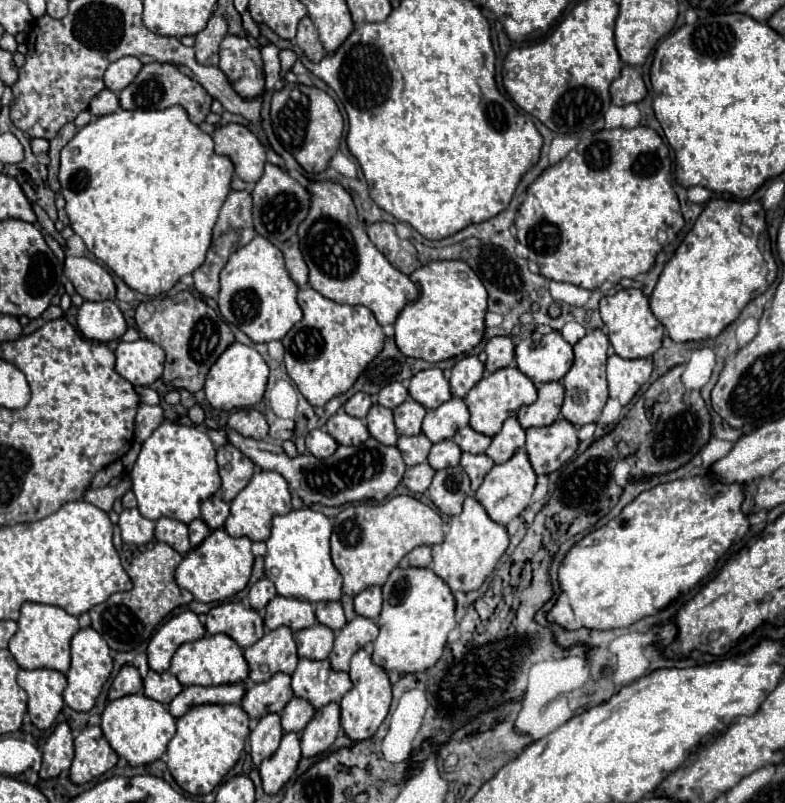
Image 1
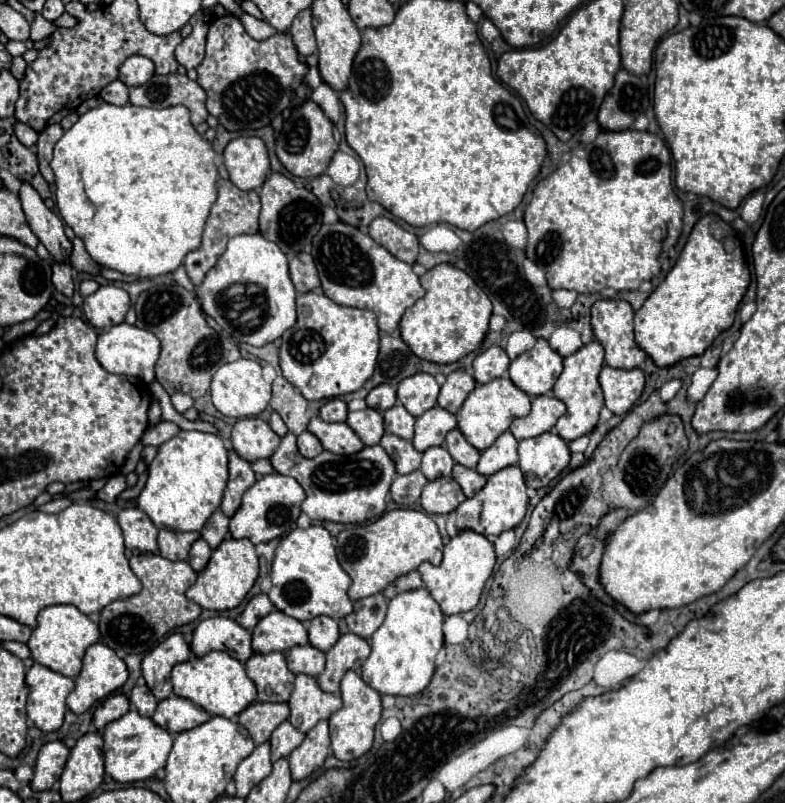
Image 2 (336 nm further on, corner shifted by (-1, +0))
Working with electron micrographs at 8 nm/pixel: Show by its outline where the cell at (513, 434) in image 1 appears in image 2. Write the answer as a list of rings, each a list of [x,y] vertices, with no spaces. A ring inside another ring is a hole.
[[[505,431],[503,435],[497,437],[497,441],[485,449],[481,453],[481,459],[479,459],[479,465],[477,465],[477,471],[483,473],[483,475],[493,475],[509,465],[517,465],[519,461],[519,455],[517,455],[517,439],[513,437],[511,431]]]

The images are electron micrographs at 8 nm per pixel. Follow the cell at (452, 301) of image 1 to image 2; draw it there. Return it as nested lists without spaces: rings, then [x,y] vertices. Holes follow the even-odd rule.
[[[439,263],[421,277],[425,295],[405,311],[401,319],[401,339],[409,349],[433,363],[453,363],[467,353],[479,349],[489,331],[491,301],[485,291],[459,267],[451,263]]]

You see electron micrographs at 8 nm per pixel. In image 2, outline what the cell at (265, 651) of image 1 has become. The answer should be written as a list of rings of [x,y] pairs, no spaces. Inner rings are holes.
[[[281,651],[253,653],[245,669],[257,685],[257,701],[289,701],[295,675],[289,671]]]

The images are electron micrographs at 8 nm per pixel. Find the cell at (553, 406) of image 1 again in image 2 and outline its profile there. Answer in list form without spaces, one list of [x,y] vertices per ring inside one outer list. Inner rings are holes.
[[[539,395],[531,397],[531,413],[525,417],[519,417],[511,423],[509,431],[515,435],[517,441],[537,437],[545,431],[551,431],[557,423],[557,419],[565,413],[563,401],[559,401],[555,395]]]

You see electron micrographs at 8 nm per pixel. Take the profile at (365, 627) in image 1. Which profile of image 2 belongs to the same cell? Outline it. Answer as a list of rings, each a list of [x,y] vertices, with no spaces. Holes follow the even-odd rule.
[[[345,633],[339,637],[339,641],[327,651],[327,665],[325,671],[317,677],[317,683],[323,691],[327,693],[339,693],[339,683],[343,675],[349,669],[359,671],[365,659],[371,653],[371,645],[367,639],[355,635],[355,633]]]

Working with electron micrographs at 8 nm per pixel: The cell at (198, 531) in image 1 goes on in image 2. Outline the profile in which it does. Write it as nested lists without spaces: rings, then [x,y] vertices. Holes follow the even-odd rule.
[[[199,537],[199,541],[195,541],[195,545],[191,547],[191,553],[189,553],[189,563],[195,571],[201,571],[207,561],[211,557],[211,547],[207,545],[207,541],[203,541],[203,537]]]

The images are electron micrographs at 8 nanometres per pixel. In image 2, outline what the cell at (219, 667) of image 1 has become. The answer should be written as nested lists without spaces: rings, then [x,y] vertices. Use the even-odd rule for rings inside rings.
[[[211,651],[203,657],[191,655],[187,661],[175,665],[175,669],[171,671],[171,683],[175,695],[193,701],[211,715],[221,715],[227,719],[237,717],[257,697],[255,683],[247,677],[243,663],[239,663],[237,659],[223,651]]]

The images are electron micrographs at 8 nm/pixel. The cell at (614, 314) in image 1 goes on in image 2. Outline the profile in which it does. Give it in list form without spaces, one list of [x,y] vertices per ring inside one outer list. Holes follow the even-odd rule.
[[[601,299],[591,307],[591,325],[605,349],[605,363],[615,369],[635,369],[647,359],[647,353],[633,339],[633,313],[633,307],[621,299]]]

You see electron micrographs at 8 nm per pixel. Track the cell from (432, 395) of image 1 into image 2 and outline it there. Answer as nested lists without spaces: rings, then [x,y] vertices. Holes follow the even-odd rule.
[[[417,373],[413,377],[407,377],[399,383],[397,389],[399,401],[413,417],[419,417],[431,407],[435,407],[437,395],[439,395],[439,385],[435,377],[429,373]]]

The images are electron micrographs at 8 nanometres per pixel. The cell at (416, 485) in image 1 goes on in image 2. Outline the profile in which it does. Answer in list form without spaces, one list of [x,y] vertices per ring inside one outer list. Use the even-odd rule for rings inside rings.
[[[413,471],[409,475],[397,475],[391,485],[393,501],[397,501],[399,505],[413,505],[415,501],[419,501],[419,495],[425,483],[427,483],[427,477],[421,471]]]

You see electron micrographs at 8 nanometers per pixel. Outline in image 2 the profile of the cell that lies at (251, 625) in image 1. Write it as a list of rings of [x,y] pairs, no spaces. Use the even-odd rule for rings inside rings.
[[[221,615],[203,619],[197,625],[191,649],[195,655],[205,655],[209,651],[225,651],[241,663],[245,663],[253,655],[251,633],[243,629],[237,621]]]

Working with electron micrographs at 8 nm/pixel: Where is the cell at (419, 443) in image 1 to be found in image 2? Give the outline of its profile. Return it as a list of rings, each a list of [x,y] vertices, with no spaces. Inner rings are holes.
[[[385,433],[383,439],[381,439],[381,447],[395,461],[395,467],[397,467],[399,475],[407,475],[407,473],[419,469],[423,455],[413,447],[411,441],[401,439],[397,435],[391,435],[391,433]]]

